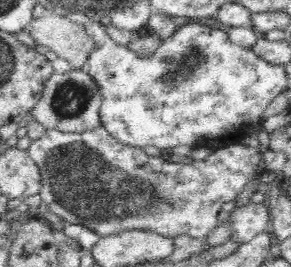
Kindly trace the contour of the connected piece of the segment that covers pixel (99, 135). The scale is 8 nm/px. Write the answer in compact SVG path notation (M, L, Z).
M103 125L77 133L46 129L32 140L28 154L39 166L42 186L38 195L48 211L57 214L64 222L91 228L101 238L129 228L157 230L159 234L173 238L181 234L204 237L217 225L217 216L222 206L235 201L241 188L261 172L263 157L261 148L231 143L213 149L204 160L174 163L163 160L160 155L147 155L140 147L120 142Z

